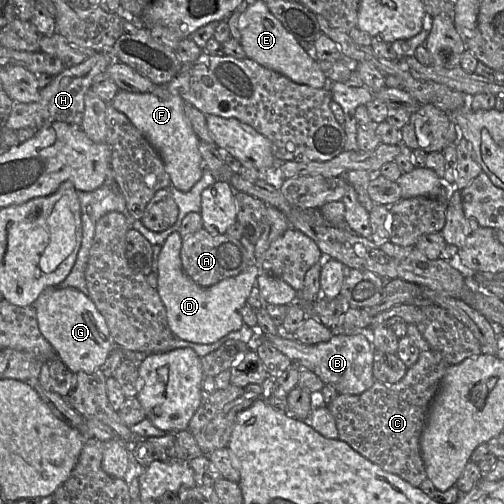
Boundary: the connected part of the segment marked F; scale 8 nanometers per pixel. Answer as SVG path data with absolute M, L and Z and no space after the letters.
M119 90L111 102L112 106L123 113L155 148L164 163L171 184L184 192L189 191L200 180L204 170L202 156L199 152L200 140L184 115L185 103L180 96L172 95L169 92L157 95L155 93L134 93L124 90Z

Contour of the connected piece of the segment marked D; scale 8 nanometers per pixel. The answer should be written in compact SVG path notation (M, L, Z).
M179 232L171 233L161 246L158 256L156 290L165 307L168 326L175 337L198 343L212 344L244 324L241 310L247 303L252 288L261 273L258 265L251 265L236 276L224 279L210 287L197 285L183 270Z

